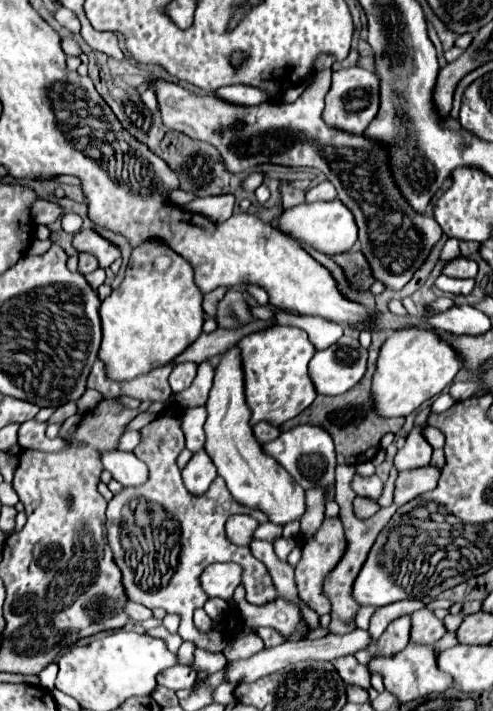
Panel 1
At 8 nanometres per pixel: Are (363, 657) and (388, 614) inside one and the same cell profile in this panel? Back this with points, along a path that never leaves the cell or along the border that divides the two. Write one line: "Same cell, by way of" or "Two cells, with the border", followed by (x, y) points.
Two cells, with the border (372, 643), (375, 643), (381, 637), (381, 634), (385, 632), (391, 622), (394, 622), (401, 616), (411, 617)

